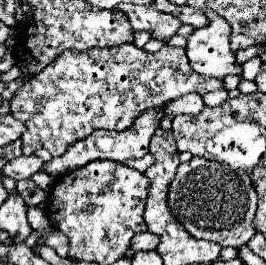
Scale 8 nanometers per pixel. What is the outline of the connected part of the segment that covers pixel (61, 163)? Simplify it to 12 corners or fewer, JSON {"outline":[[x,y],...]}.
{"outline":[[165,106],[145,110],[123,132],[95,130],[51,158],[63,176],[91,160],[127,162],[149,152]]}

